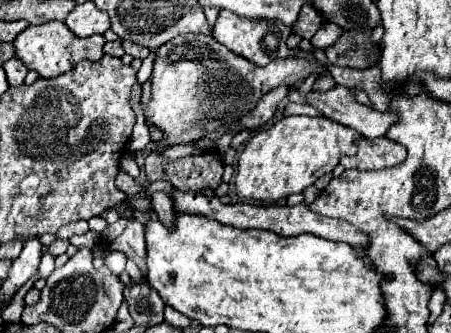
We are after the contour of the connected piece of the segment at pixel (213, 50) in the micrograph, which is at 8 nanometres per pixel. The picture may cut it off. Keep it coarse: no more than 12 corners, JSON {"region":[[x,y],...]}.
{"region":[[213,37],[157,49],[145,125],[161,149],[219,139],[323,63],[259,67]]}

